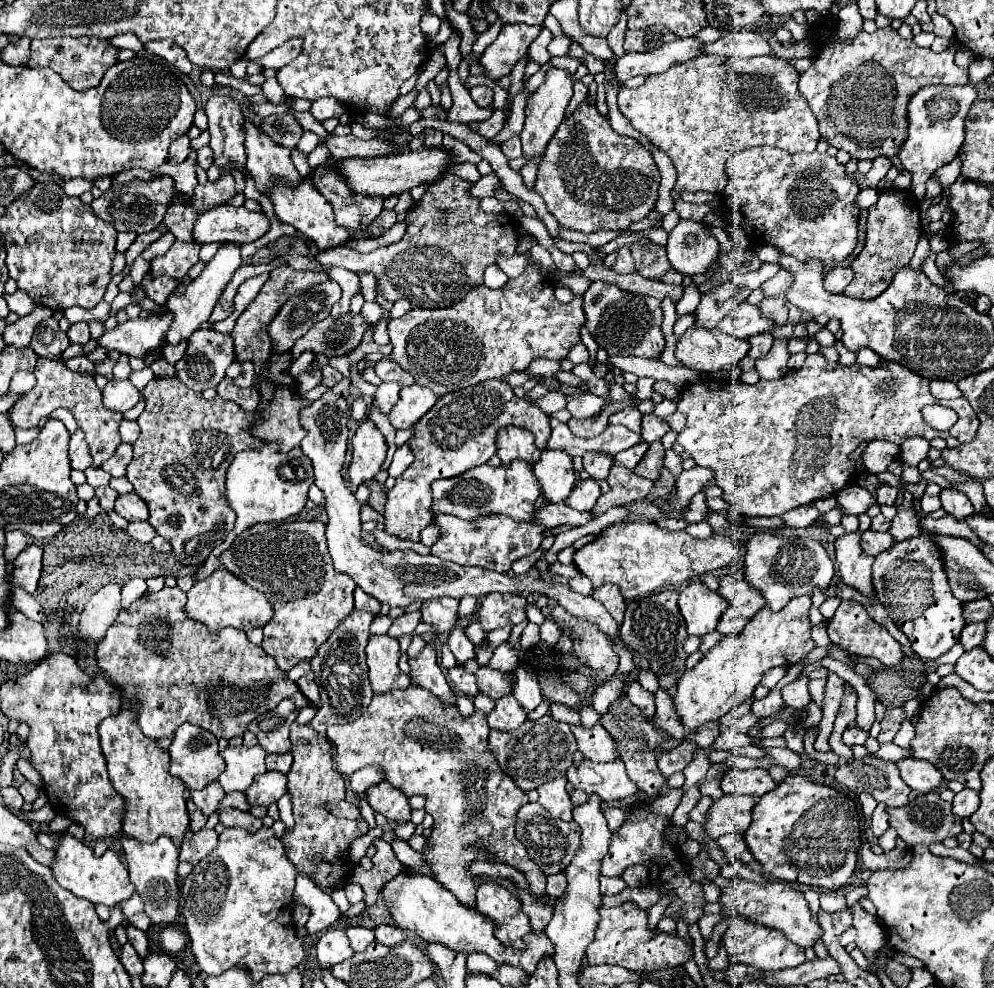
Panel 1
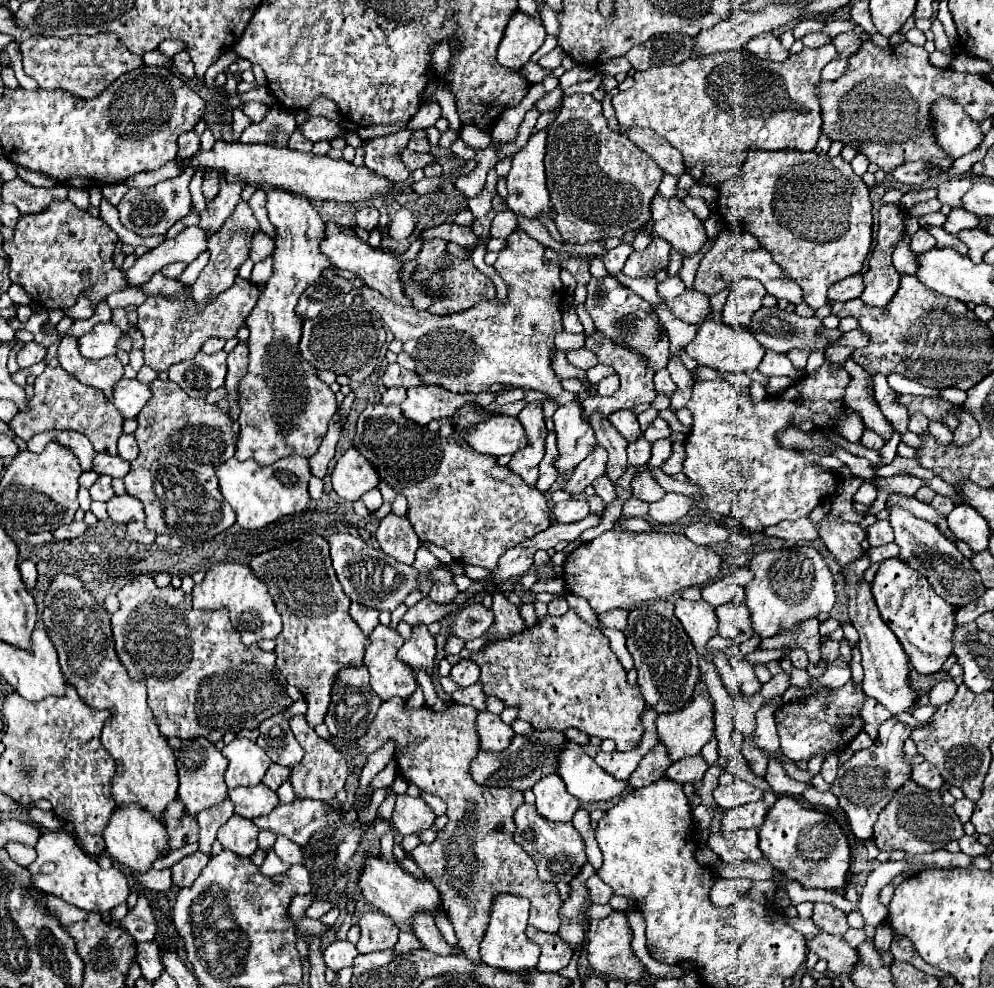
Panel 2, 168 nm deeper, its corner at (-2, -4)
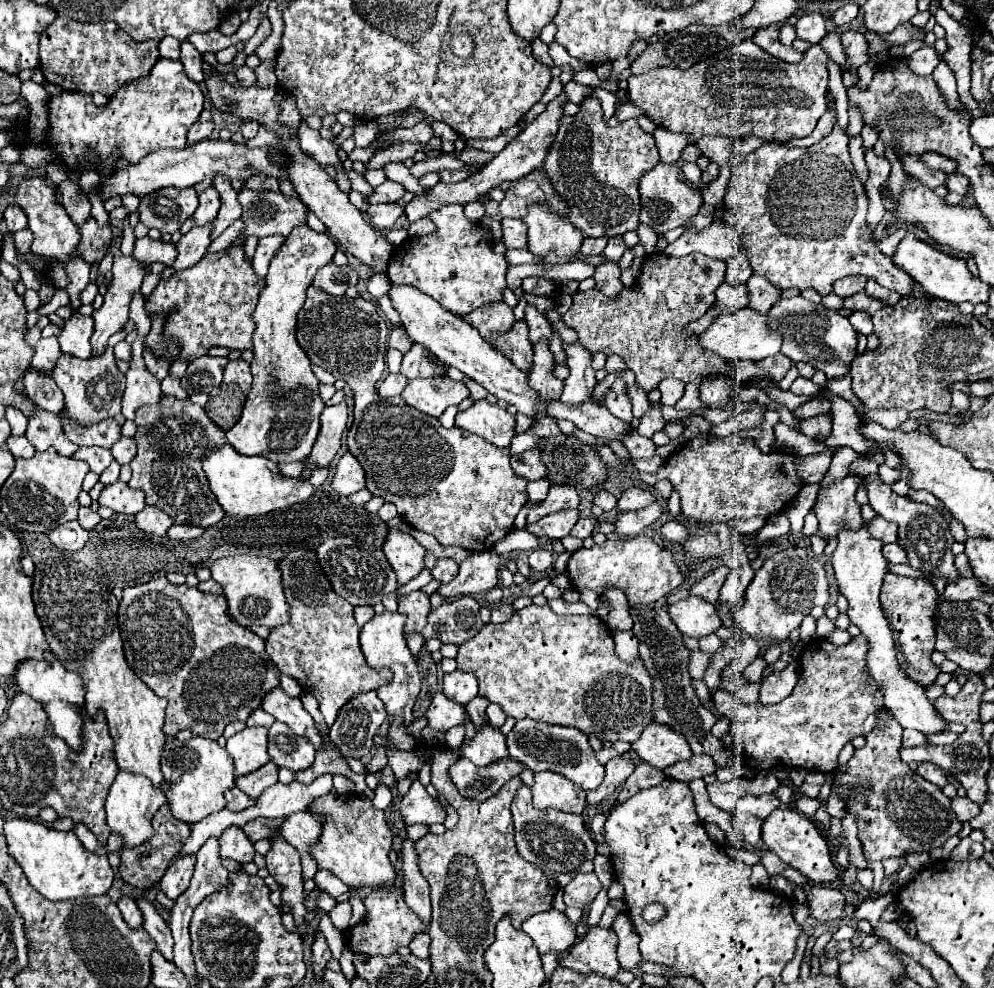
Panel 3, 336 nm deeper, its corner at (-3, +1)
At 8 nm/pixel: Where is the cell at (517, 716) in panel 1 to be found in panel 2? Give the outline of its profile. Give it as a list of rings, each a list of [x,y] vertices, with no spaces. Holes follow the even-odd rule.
[[[478,712],[478,736],[480,736],[482,750],[498,752],[510,744],[514,730],[512,730],[512,726],[502,722],[500,714]]]

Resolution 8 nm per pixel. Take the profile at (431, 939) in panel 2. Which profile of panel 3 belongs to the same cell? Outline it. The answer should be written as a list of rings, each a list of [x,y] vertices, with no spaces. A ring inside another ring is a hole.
[[[405,837],[401,843],[401,873],[403,873],[403,895],[405,903],[421,917],[423,923],[429,925],[431,921],[431,901],[429,901],[429,885],[425,883],[419,865],[417,865],[417,851],[415,843]]]

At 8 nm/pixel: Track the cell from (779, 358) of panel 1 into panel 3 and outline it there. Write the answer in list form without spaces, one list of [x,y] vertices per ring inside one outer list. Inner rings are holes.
[[[835,125],[827,137],[807,149],[769,143],[745,155],[743,160],[740,153],[732,152],[730,157],[732,155],[735,163],[728,165],[730,177],[723,203],[725,209],[737,219],[735,229],[741,235],[739,249],[747,255],[755,273],[763,275],[779,289],[815,289],[819,295],[829,295],[833,291],[833,283],[847,275],[871,277],[879,285],[899,293],[901,297],[915,293],[913,279],[905,271],[895,267],[891,257],[883,255],[871,239],[871,231],[865,223],[865,189],[849,157],[847,135],[839,125]]]

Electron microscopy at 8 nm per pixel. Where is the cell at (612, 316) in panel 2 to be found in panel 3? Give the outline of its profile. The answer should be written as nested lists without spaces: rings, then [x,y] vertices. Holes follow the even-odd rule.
[[[611,261],[597,265],[595,281],[597,281],[597,289],[605,297],[617,297],[619,291],[623,289],[623,283],[619,281],[619,267],[615,263],[611,263]]]

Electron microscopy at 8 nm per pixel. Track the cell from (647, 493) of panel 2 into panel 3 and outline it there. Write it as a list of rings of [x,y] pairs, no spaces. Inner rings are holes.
[[[631,487],[627,491],[623,491],[623,495],[619,497],[619,503],[617,503],[617,509],[621,513],[627,513],[627,511],[635,511],[635,509],[643,509],[647,507],[649,503],[655,501],[655,493],[649,491],[649,489],[643,489],[643,487]]]

